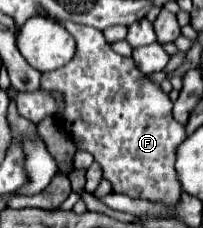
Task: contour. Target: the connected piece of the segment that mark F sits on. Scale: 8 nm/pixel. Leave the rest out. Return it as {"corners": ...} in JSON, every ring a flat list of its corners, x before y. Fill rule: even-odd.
{"corners":[[62,23,72,37,76,39,76,55,72,61,56,71,42,73,42,87,36,93,20,93,16,99,18,113,32,123,38,123,44,115,56,115,58,105,50,97,50,91,62,91,66,95,66,109,64,109,64,129,76,141,78,149,86,149,94,155,100,163,104,177,112,183,114,193,124,193,130,197,142,199,158,199,164,203,176,203,180,197,180,181,176,177,174,161,176,161,176,147,186,139,184,125,172,119,172,101,160,89,160,85,150,83,138,71,130,57,122,57,114,53,104,39,102,31,86,25,76,23]]}

